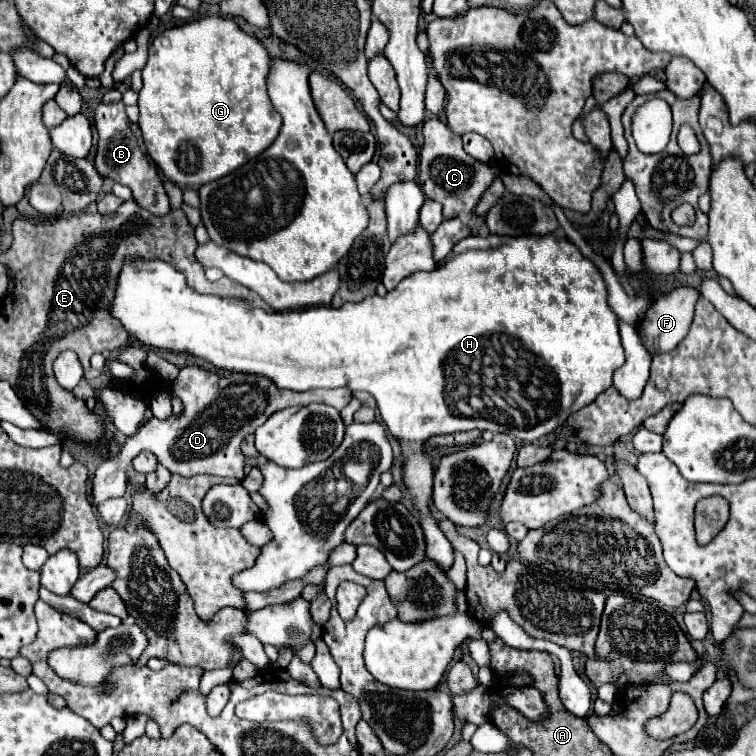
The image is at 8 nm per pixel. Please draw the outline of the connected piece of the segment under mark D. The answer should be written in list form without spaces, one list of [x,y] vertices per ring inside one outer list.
[[[186,366],[180,370],[173,381],[171,391],[184,402],[184,412],[180,416],[172,416],[170,420],[150,418],[146,424],[138,428],[138,434],[126,438],[120,454],[112,460],[106,460],[98,466],[92,478],[92,496],[96,504],[112,496],[124,496],[126,492],[126,470],[130,462],[142,450],[152,450],[162,466],[166,466],[172,474],[196,476],[196,474],[214,474],[214,476],[244,476],[244,456],[240,452],[240,442],[246,434],[252,434],[258,426],[266,422],[266,418],[288,406],[304,406],[312,402],[324,402],[342,410],[352,398],[350,390],[308,390],[308,392],[292,392],[280,390],[274,382],[262,376],[252,374],[228,374],[218,376],[204,368]]]

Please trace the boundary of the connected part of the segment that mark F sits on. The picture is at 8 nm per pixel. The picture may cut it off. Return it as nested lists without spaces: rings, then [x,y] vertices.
[[[678,286],[676,290],[658,296],[652,306],[648,308],[646,316],[642,318],[642,322],[638,324],[638,334],[642,344],[646,346],[646,350],[650,354],[660,354],[660,352],[670,352],[678,346],[678,342],[688,334],[692,316],[694,316],[694,306],[698,300],[698,292],[690,286]]]

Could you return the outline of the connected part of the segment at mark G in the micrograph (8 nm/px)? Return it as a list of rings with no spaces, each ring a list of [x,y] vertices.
[[[206,16],[202,20],[194,20],[176,28],[168,28],[162,34],[158,34],[148,50],[148,62],[142,70],[142,90],[140,90],[140,98],[138,98],[138,108],[140,108],[140,130],[142,130],[142,138],[148,150],[148,156],[156,162],[156,166],[164,172],[164,176],[168,180],[172,180],[174,184],[182,186],[182,188],[200,188],[208,182],[214,182],[234,170],[238,170],[242,164],[246,164],[250,158],[262,154],[278,136],[280,126],[282,126],[282,116],[272,108],[268,92],[266,92],[266,76],[270,70],[270,54],[266,52],[266,48],[252,36],[248,36],[246,32],[242,32],[236,22],[222,18],[222,16]]]

